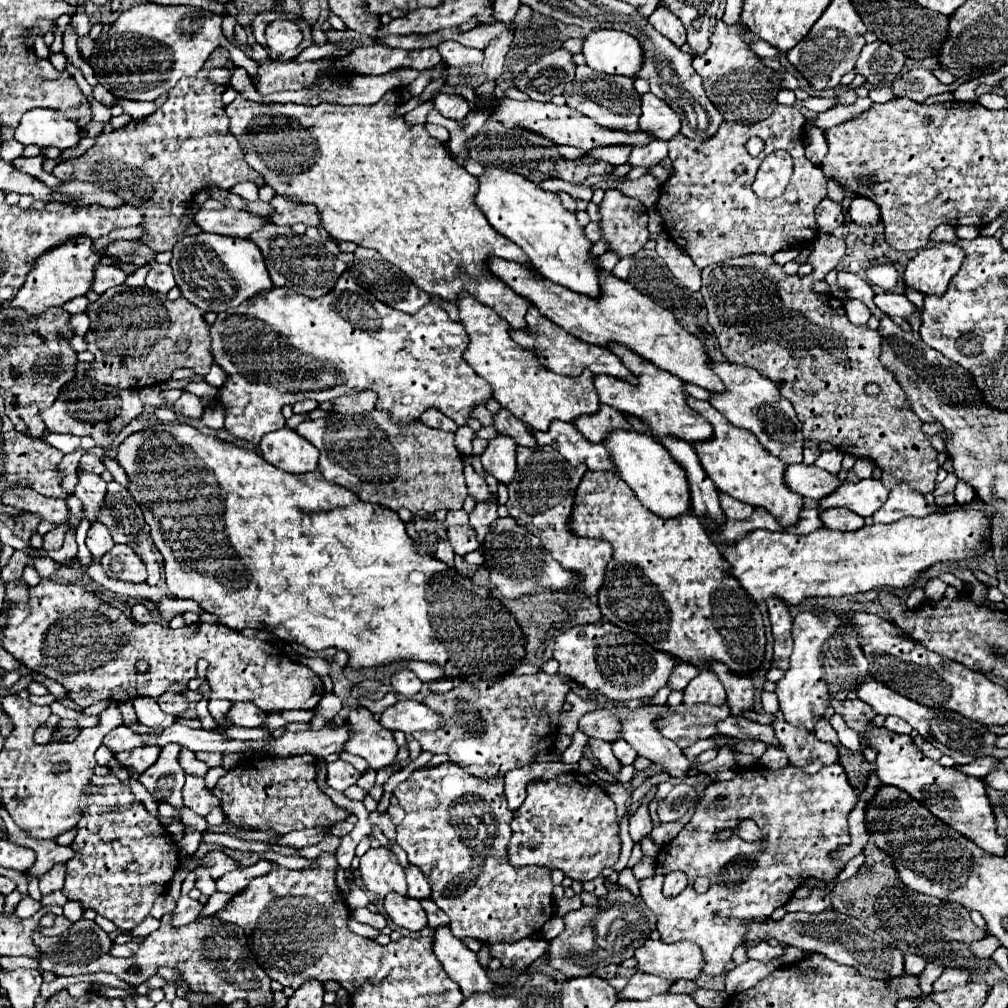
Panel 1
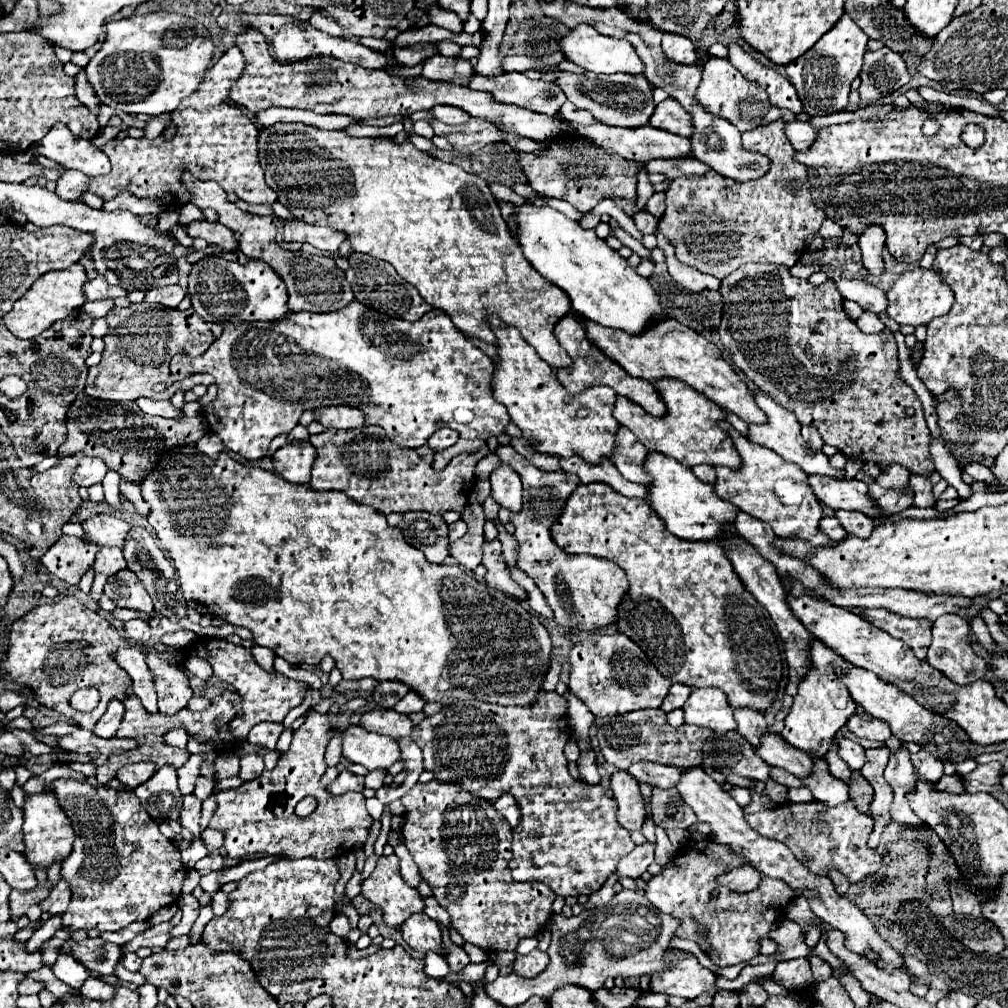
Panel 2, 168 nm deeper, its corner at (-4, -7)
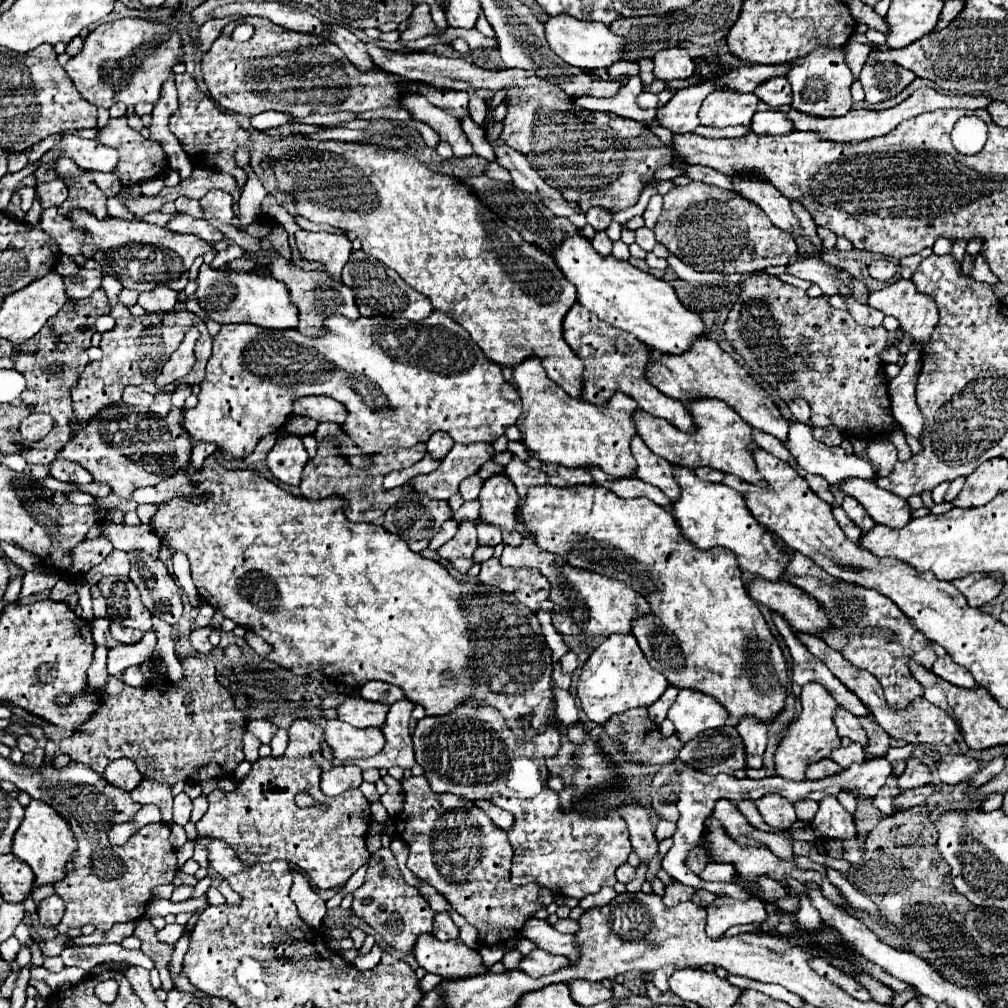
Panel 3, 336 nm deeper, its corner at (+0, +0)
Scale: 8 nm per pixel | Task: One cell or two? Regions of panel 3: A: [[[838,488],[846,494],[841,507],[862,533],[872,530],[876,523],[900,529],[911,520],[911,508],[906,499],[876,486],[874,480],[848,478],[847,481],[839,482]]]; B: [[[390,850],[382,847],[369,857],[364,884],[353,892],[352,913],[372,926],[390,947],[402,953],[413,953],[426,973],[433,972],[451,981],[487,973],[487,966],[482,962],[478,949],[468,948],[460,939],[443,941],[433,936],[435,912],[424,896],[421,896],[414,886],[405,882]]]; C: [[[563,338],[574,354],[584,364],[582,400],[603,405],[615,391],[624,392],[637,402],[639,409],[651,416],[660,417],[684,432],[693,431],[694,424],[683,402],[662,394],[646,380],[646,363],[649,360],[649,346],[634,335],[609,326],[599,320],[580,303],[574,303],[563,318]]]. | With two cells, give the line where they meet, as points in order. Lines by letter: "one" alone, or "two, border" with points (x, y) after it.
A: two, border (845, 496), (850, 495), (853, 497), (877, 522)
B: two, border (432, 934), (424, 932), (415, 941), (412, 947), (413, 952)
C: one

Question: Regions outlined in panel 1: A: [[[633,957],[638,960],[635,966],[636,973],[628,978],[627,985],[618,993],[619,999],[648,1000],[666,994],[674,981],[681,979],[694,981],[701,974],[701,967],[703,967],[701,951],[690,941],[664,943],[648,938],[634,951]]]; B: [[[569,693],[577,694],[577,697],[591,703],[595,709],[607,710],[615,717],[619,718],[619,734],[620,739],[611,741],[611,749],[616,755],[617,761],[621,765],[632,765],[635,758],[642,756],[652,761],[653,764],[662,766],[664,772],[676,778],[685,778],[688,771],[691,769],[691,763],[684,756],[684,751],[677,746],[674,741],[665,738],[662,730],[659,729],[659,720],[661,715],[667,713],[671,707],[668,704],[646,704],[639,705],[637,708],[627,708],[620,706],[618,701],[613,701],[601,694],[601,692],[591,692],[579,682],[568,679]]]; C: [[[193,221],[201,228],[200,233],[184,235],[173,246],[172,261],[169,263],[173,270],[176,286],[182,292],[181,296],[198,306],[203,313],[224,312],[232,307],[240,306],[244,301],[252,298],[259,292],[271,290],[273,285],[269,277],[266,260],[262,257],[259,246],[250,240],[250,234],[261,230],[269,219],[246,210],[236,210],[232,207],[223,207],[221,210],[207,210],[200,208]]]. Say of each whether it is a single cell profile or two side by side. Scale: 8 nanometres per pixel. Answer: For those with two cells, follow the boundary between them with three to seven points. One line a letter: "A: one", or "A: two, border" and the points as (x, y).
A: two, border (636, 971), (644, 971), (667, 977), (673, 981)
B: two, border (621, 736), (630, 746), (639, 755)
C: two, border (201, 231), (236, 237), (248, 237)

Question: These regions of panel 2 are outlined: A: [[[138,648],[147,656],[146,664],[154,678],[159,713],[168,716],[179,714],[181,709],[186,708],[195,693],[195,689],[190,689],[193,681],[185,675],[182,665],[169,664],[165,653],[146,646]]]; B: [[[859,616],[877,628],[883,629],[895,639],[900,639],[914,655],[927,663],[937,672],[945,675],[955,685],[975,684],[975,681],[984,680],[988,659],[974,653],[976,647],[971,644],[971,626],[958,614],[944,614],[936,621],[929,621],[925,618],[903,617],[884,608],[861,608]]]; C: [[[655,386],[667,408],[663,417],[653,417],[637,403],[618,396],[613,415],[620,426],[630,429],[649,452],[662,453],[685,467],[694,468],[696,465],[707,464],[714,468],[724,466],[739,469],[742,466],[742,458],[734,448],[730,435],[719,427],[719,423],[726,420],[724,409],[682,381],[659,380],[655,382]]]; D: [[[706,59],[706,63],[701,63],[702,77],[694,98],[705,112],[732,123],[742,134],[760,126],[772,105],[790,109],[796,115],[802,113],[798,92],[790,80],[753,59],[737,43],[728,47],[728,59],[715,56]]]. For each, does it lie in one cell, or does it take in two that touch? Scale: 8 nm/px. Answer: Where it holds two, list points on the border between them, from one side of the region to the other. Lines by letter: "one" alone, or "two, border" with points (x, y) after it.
A: one
B: two, border (933, 622), (930, 629), (931, 640), (927, 648), (926, 660)
C: one
D: two, border (728, 59), (740, 73), (763, 90), (771, 105)

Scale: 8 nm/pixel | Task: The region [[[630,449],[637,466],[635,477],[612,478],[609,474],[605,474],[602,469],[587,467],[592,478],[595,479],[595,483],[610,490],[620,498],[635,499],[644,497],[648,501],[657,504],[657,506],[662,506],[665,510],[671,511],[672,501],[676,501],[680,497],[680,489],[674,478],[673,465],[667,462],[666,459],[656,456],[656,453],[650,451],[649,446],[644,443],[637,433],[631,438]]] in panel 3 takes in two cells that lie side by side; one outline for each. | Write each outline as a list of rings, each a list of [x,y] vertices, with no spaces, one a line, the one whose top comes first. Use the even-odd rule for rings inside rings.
[[[637,433],[631,438],[630,449],[637,466],[635,477],[658,487],[668,498],[676,501],[680,497],[680,489],[674,478],[673,465],[650,451]]]
[[[587,467],[587,469],[590,471],[592,478],[595,479],[595,483],[610,490],[616,496],[624,499],[644,497],[657,504],[657,506],[662,506],[665,510],[671,511],[672,500],[658,487],[647,484],[637,477],[612,478],[597,467]]]

